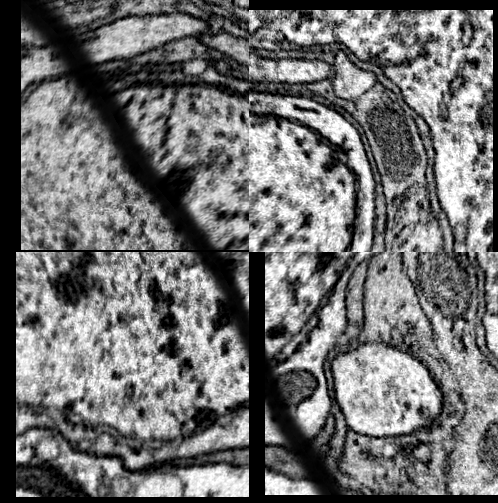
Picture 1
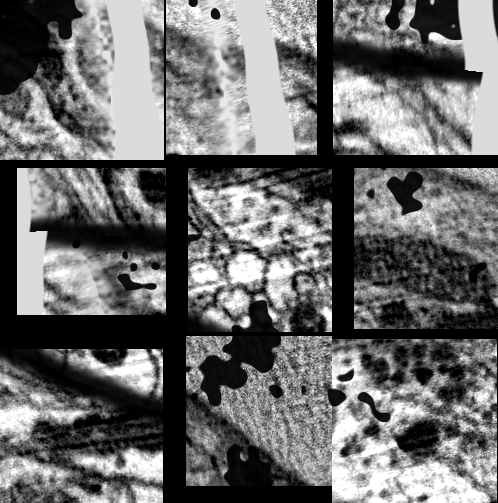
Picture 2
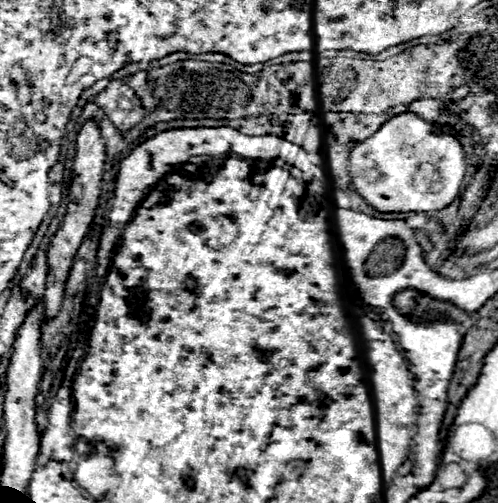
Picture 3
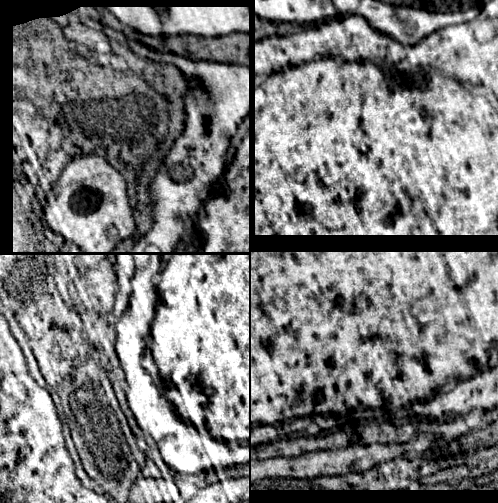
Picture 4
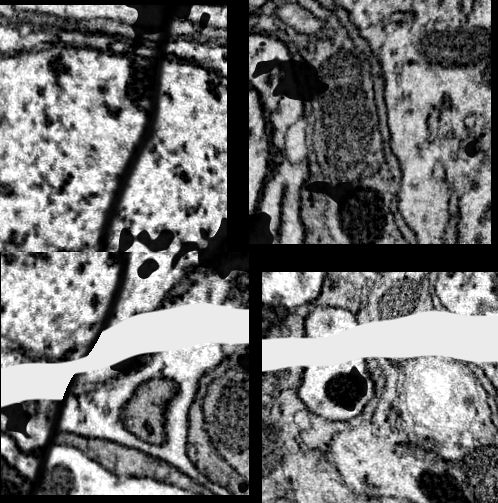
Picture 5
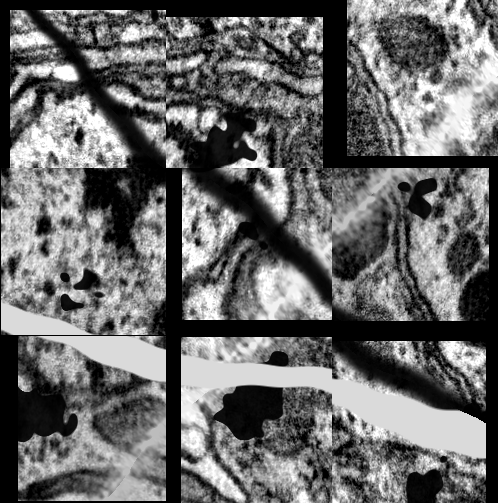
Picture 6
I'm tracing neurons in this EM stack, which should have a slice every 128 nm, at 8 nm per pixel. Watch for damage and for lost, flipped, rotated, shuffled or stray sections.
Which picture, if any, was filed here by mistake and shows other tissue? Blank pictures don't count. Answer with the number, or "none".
2

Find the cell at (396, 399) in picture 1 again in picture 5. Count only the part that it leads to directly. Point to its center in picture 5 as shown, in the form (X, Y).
(335, 386)

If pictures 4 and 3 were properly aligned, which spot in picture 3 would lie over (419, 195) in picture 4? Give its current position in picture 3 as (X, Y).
(259, 475)

